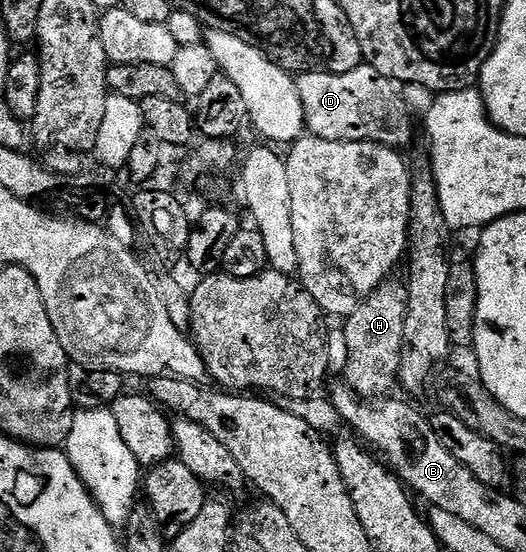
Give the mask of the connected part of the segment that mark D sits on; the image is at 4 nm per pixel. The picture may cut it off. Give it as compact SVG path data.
M364 63L346 73L317 72L310 71L296 78L305 128L312 136L332 141L370 141L390 147L408 143L413 135L412 118L398 82L387 75L379 75L379 71Z

